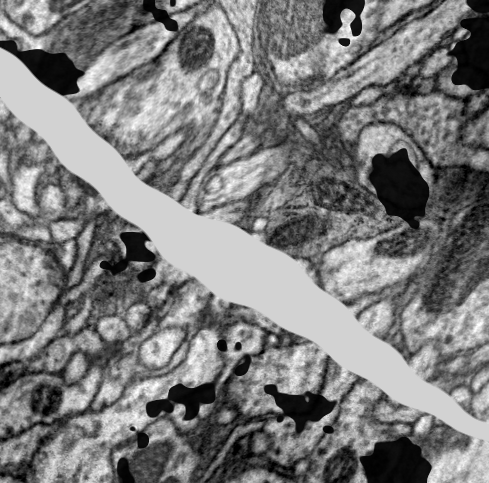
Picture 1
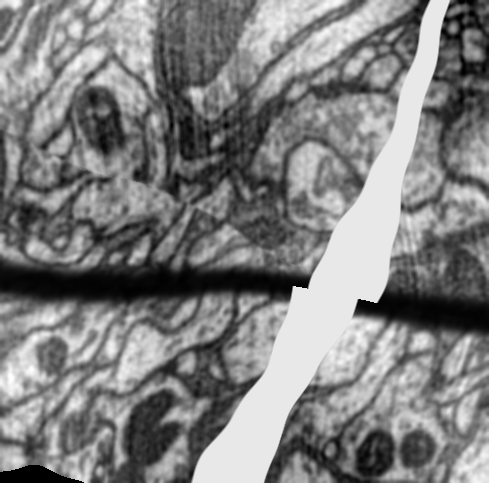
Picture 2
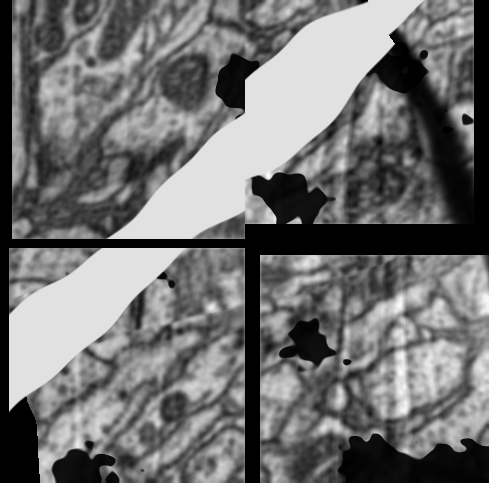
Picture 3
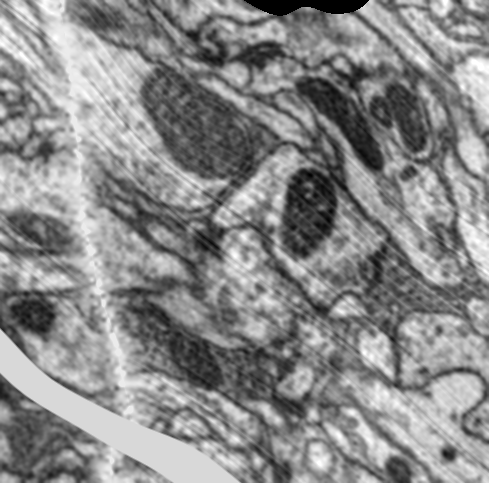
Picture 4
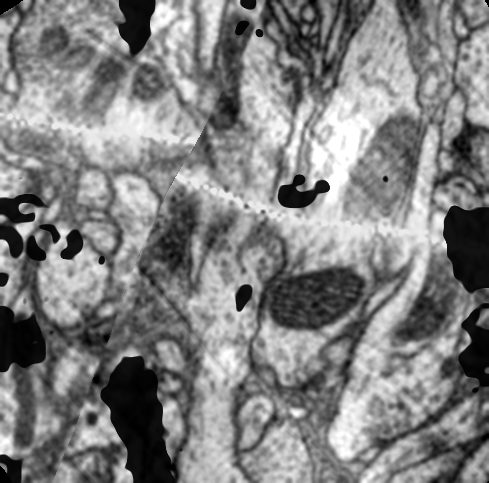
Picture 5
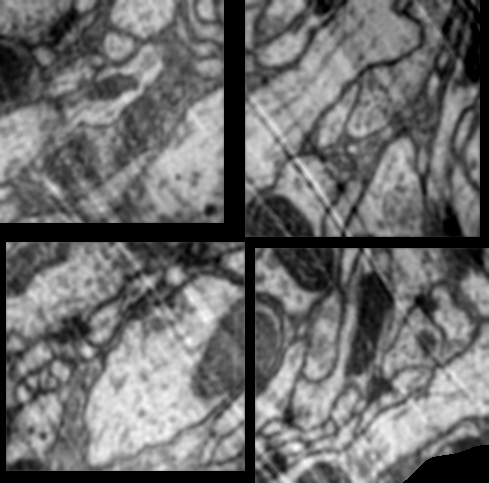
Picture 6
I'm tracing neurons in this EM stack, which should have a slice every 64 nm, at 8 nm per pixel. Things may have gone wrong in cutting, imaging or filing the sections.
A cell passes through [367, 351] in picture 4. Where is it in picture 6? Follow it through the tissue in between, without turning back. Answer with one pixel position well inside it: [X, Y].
[284, 229]

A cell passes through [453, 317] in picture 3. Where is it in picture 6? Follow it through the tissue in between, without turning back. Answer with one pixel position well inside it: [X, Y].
[69, 78]

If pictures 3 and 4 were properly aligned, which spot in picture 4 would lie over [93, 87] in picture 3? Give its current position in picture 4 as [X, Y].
[387, 186]

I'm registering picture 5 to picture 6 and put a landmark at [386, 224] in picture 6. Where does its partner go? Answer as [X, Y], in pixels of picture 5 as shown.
[383, 393]

